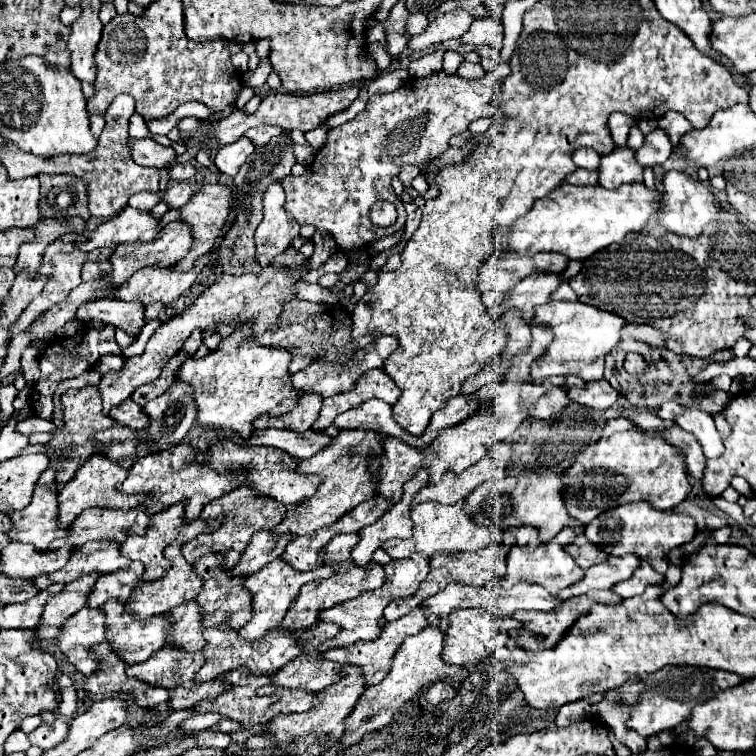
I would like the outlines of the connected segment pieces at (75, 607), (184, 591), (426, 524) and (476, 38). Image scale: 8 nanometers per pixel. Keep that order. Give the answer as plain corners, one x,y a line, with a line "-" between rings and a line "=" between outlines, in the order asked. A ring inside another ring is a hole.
90,573
88,577
80,577
72,583
68,583
62,589
62,593
48,599
44,613
42,613
42,621
38,625
38,641
40,639
52,639
52,637
60,635
64,621
68,617
72,617
72,613
86,607
88,593
92,591
92,587
96,585
98,579
100,579
100,573
98,575
=
174,541
172,545
166,547
164,553
166,553
166,557
172,561
172,567
170,567
168,573
162,575
160,579
148,581
148,583
136,587
136,591
132,593
130,601
126,603
126,605
128,605
128,611
130,611
132,615
138,615
138,617
144,619
144,617
168,613
168,611
174,609
176,605
182,605
182,603
190,601
190,599
194,599
196,593
200,593
200,577
196,577
196,571
192,569
192,565
184,561
184,557
182,557
182,545
-
174,563
178,565
178,569
174,569
=
458,501
454,505
440,505
440,503
420,503
412,509
412,521
414,521
414,533
410,539
392,539
386,541
382,547
386,553
394,559
410,557
412,553
424,553
426,557
432,557
436,551
478,551
482,547
494,545
500,541
500,531
494,527
482,527
478,525
464,509
466,501
=
476,19
468,33
464,33
464,37
460,37
462,43
470,43
470,45
490,45
500,49
502,47
502,25
492,21
492,19

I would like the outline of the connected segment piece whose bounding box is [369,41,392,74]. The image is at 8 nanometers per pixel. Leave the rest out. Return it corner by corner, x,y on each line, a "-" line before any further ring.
377,41
369,44
369,49
373,52
373,57
376,60
378,67
378,74
385,71
392,60
392,56
387,51
386,45
383,41

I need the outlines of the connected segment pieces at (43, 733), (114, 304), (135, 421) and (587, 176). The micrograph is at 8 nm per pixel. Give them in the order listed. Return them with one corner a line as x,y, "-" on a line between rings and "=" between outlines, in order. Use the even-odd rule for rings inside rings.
56,719
54,723
50,723
50,725
42,723
38,729
28,733
28,739
32,745
36,745
40,749
52,749
52,747
60,745
60,741
64,741
64,737
68,735
68,729
70,729
70,725
64,719
=
98,299
88,305
82,305
76,311
78,321
98,319
106,325
124,329
130,335
138,335
144,325
144,305
136,301
116,301
116,299
=
128,399
128,401
120,403
118,407
114,407
114,409
110,411
110,415
112,415
118,423
124,423
126,427
136,429
136,431
148,427
148,417
146,417
144,409
142,409
138,403
134,403
132,399
=
576,169
572,175
566,177
566,183
576,186
594,186
598,184
598,171

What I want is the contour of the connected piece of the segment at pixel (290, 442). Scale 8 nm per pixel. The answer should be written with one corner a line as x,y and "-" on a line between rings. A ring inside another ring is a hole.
230,429
220,431
218,441
232,441
232,443
240,443
240,445
272,445
278,449
284,449
286,453
290,453
296,459
308,459
314,457
320,449
324,449
330,441
330,437
318,433
318,431
290,431
290,429
256,429
252,433
252,437
244,439
236,433
232,433

